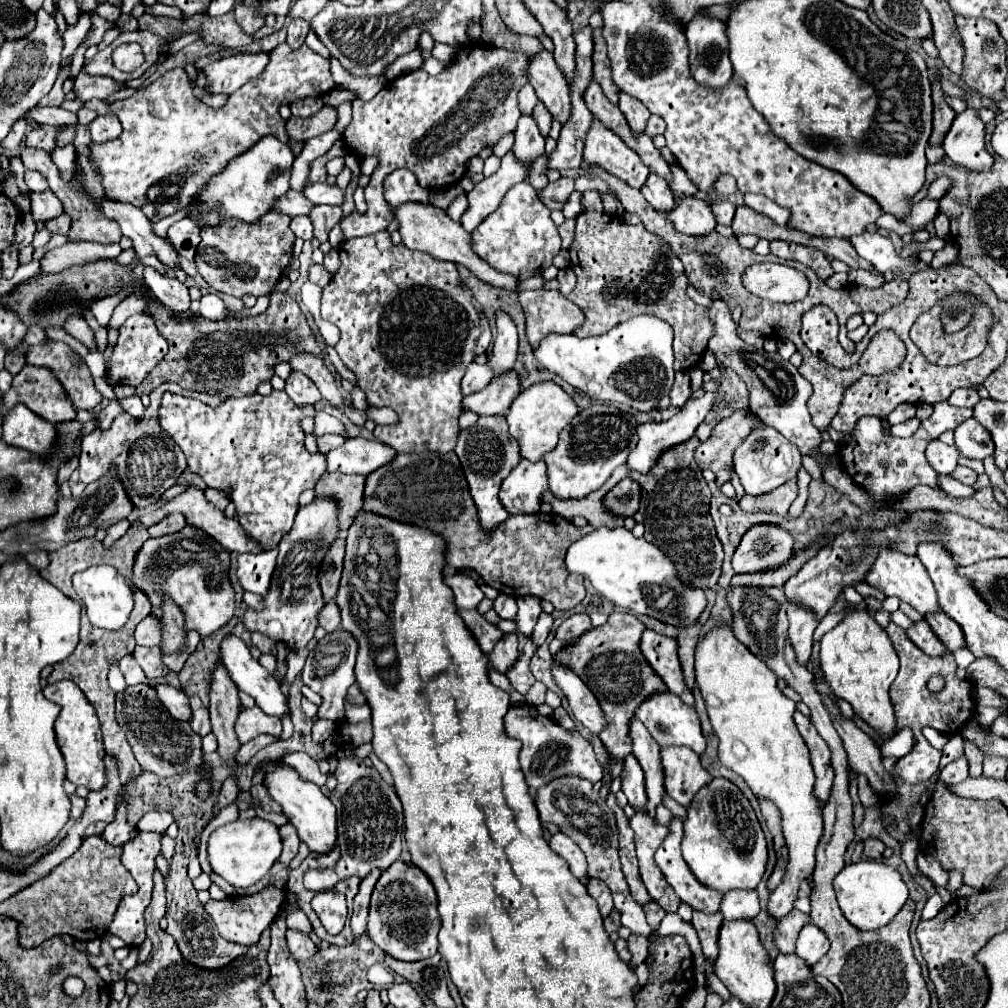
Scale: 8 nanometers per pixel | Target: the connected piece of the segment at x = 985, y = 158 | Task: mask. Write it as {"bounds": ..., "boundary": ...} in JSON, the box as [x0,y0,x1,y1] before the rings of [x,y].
{"bounds":[943,109,995,171],"boundary":[[[965,109],[959,113],[943,139],[945,155],[955,163],[971,171],[987,171],[995,157],[985,149],[985,123],[979,117],[979,109]]]}

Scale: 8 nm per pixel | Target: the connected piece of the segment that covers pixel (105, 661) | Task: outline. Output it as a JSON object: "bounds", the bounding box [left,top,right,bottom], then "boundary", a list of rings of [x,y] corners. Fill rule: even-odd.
{"bounds":[49,591,151,785],"boundary":[[[139,591],[133,593],[133,599],[135,599],[135,607],[131,611],[131,617],[129,621],[117,629],[117,631],[107,631],[107,629],[95,629],[89,619],[85,615],[81,615],[81,639],[79,639],[79,645],[77,649],[71,653],[71,657],[67,657],[65,661],[57,663],[53,667],[53,673],[49,675],[49,683],[57,683],[61,679],[71,679],[73,683],[77,683],[77,687],[85,693],[85,697],[89,699],[89,703],[95,707],[97,711],[97,717],[101,721],[101,731],[103,731],[103,739],[105,739],[105,749],[107,753],[113,753],[119,761],[119,771],[121,771],[121,781],[123,785],[131,779],[131,777],[137,777],[141,775],[141,767],[131,751],[131,745],[127,743],[127,737],[123,735],[123,729],[119,727],[119,723],[115,723],[115,691],[107,685],[107,673],[109,673],[109,667],[113,663],[117,663],[119,659],[123,659],[125,655],[133,653],[135,649],[135,639],[133,639],[133,631],[137,627],[137,623],[141,619],[145,619],[149,613],[151,613],[151,603],[147,597],[143,597]]]}

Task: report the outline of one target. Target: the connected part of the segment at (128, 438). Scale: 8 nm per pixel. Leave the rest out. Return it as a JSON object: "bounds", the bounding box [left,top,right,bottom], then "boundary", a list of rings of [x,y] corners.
{"bounds":[79,399,187,507],"boundary":[[[151,399],[151,405],[145,409],[143,417],[131,417],[129,413],[123,413],[115,417],[109,429],[95,429],[93,433],[83,437],[79,457],[79,473],[83,483],[99,479],[107,471],[107,467],[115,463],[119,467],[125,491],[135,507],[157,503],[161,493],[165,493],[169,487],[177,483],[177,477],[185,471],[187,461],[183,451],[173,443],[173,439],[159,431],[157,423],[159,401],[161,399]]]}

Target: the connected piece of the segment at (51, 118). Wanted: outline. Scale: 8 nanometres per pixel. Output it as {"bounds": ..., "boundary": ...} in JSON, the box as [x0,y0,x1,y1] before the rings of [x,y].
{"bounds":[25,107,77,125],"boundary":[[[33,107],[33,111],[29,111],[25,119],[35,123],[47,123],[47,125],[75,125],[77,123],[77,115],[61,107]]]}

